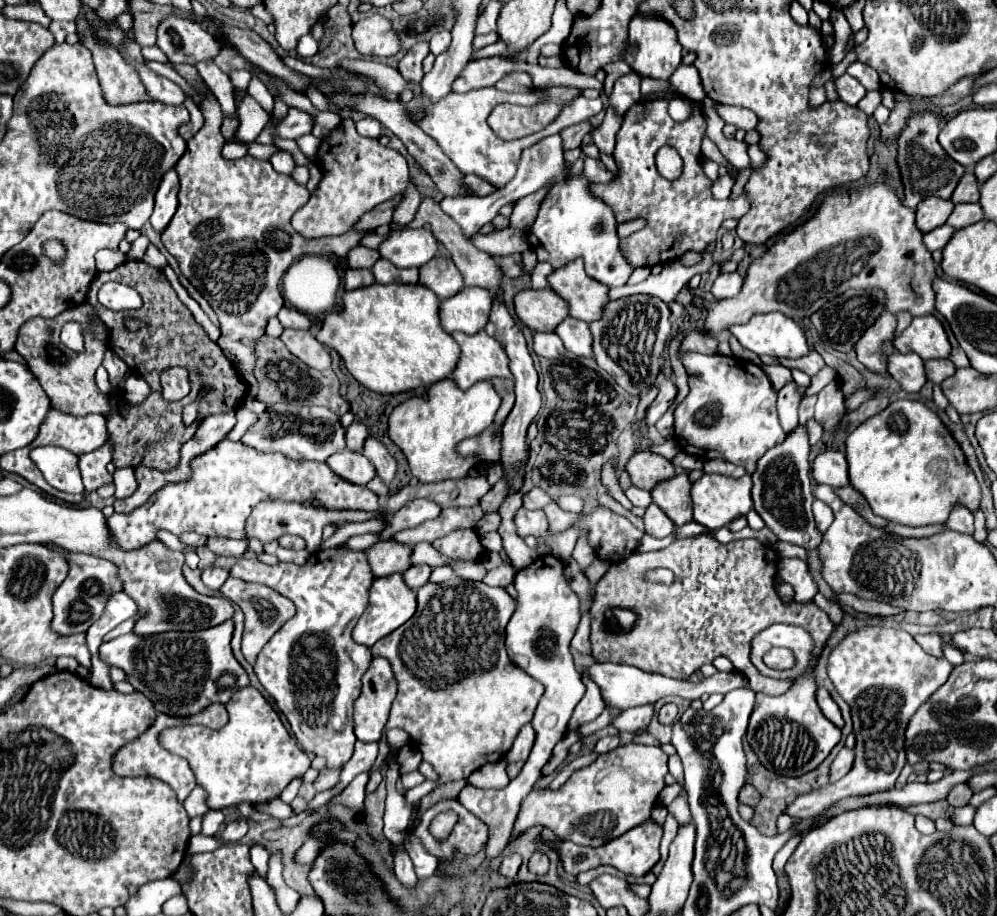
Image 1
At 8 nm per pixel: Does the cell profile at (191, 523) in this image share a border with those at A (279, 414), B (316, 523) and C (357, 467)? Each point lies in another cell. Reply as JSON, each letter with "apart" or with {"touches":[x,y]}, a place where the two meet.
{"A":{"touches":[280,453]},"B":{"touches":[274,500]},"C":{"touches":[342,477]}}

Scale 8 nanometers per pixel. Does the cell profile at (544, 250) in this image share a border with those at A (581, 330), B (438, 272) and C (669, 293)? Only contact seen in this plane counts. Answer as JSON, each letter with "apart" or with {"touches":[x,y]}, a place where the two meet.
{"A":"apart","B":"apart","C":{"touches":[618,286]}}

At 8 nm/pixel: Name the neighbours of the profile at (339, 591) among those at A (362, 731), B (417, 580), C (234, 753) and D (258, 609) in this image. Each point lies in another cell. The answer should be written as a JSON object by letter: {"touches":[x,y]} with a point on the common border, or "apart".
{"A":{"touches":[357,698]},"B":"apart","C":{"touches":[298,743]},"D":{"touches":[277,593]}}

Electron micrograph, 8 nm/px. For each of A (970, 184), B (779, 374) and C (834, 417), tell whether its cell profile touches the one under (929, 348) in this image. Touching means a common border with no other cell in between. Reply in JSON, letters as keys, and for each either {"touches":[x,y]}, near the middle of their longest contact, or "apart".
{"A":"apart","B":"apart","C":"apart"}

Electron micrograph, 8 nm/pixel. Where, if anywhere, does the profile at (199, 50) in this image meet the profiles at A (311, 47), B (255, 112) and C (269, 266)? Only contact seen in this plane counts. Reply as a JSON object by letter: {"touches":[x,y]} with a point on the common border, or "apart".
{"A":"apart","B":"apart","C":{"touches":[184,63]}}

